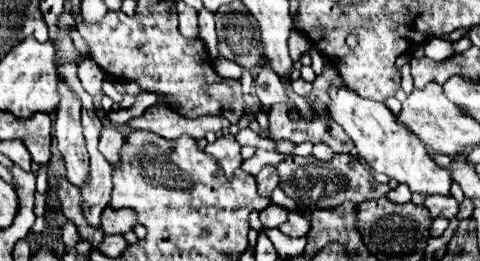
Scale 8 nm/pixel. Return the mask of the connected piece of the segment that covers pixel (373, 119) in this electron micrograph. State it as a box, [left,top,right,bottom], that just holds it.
[330,88,452,196]

